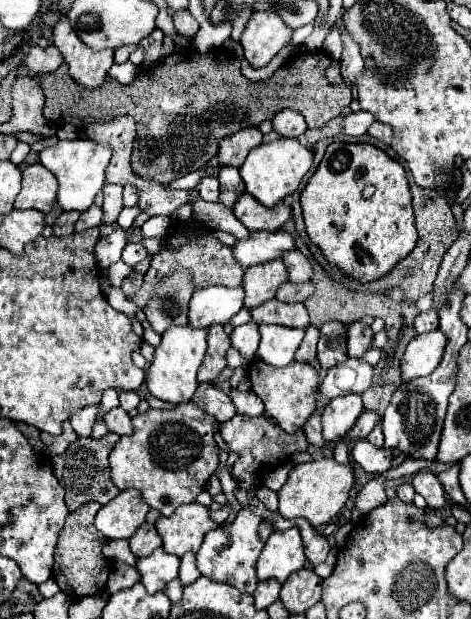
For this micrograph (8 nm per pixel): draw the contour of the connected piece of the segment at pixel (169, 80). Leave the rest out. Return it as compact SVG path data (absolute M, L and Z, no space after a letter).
M221 48L211 54L185 50L139 72L129 86L105 78L95 90L77 84L69 76L69 66L63 64L59 70L41 76L47 98L43 116L57 126L59 122L73 126L103 122L115 118L115 114L133 116L137 122L137 138L131 168L137 176L167 186L189 172L205 168L225 136L273 120L273 116L285 108L303 114L309 128L321 128L339 116L341 110L351 104L353 94L345 80L341 80L341 84L327 80L327 68L331 64L333 60L325 52L309 52L283 64L267 82L249 82L237 68L237 58L231 52Z

